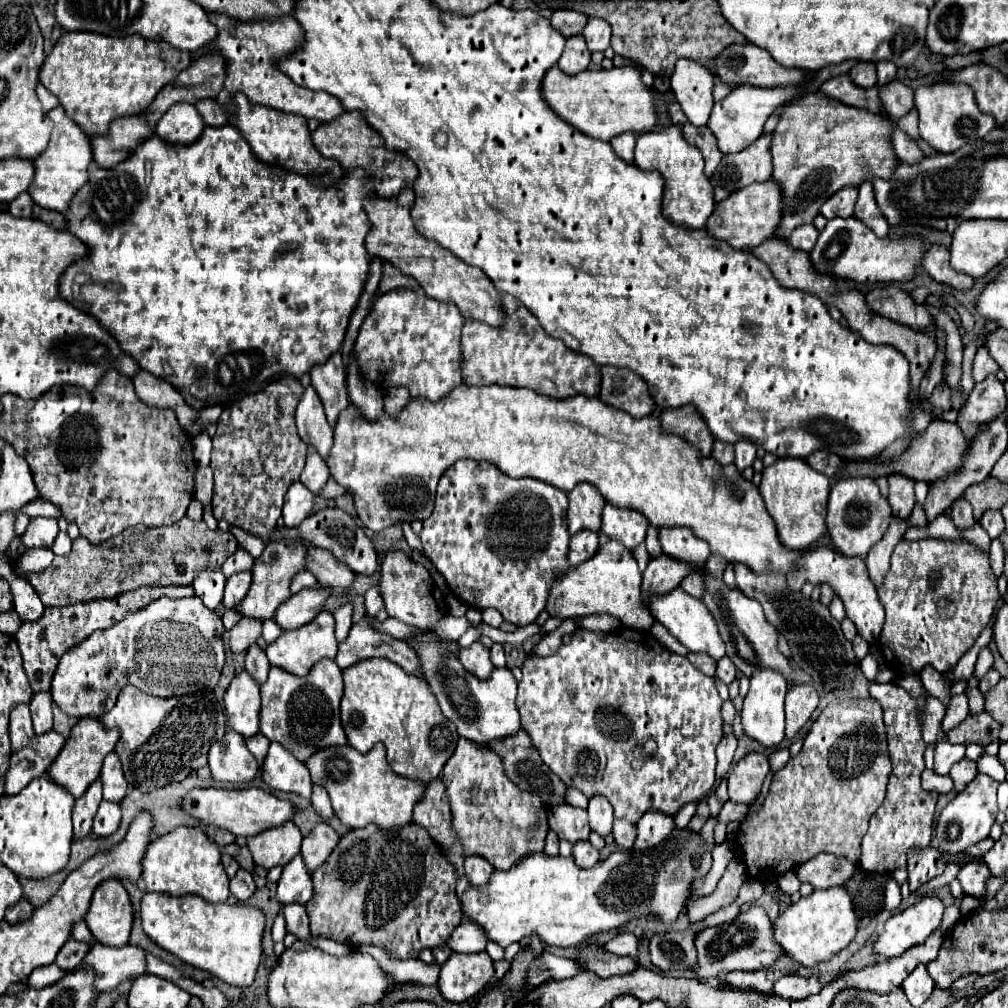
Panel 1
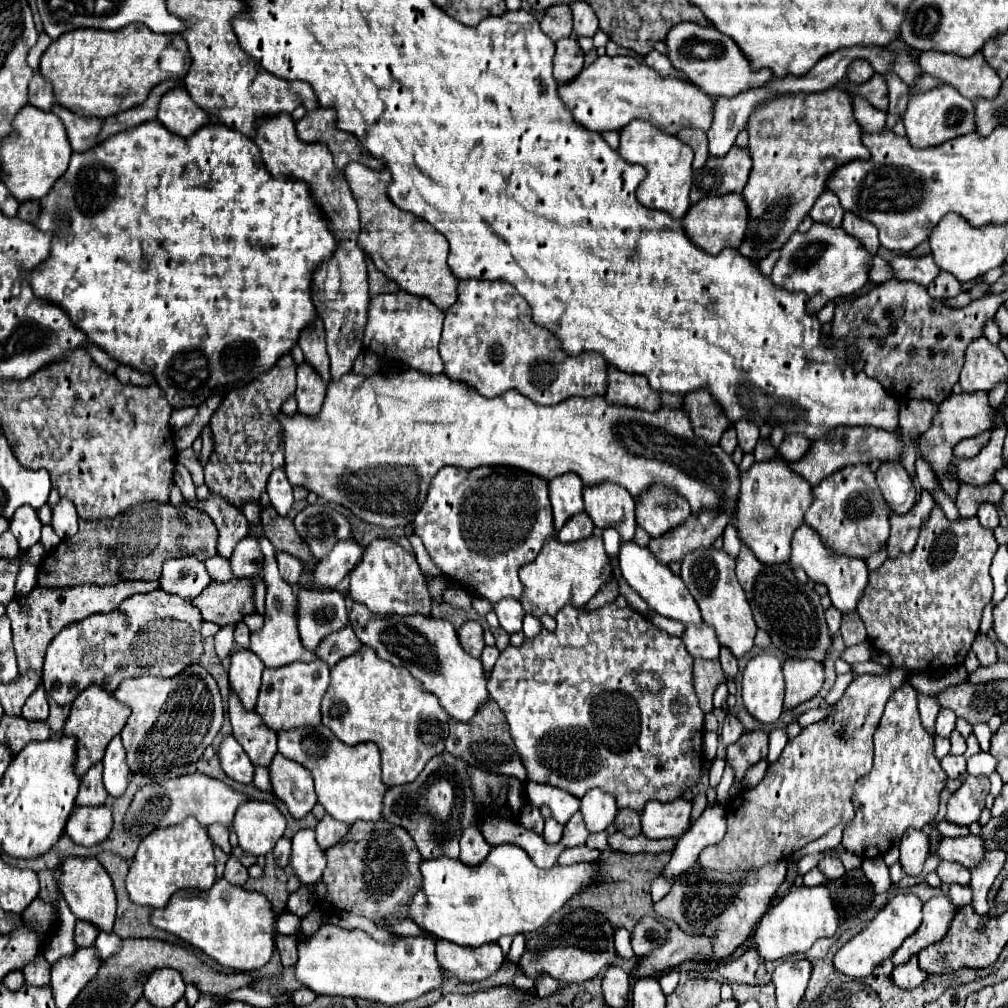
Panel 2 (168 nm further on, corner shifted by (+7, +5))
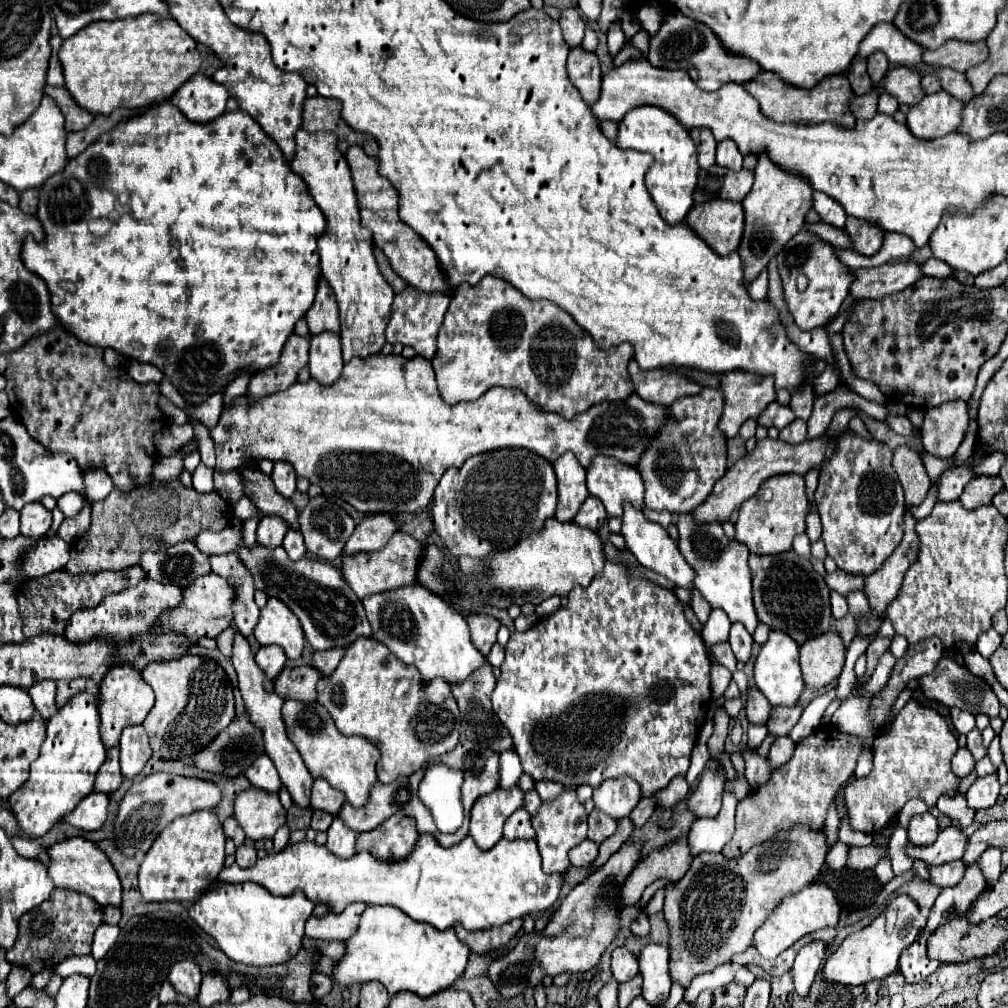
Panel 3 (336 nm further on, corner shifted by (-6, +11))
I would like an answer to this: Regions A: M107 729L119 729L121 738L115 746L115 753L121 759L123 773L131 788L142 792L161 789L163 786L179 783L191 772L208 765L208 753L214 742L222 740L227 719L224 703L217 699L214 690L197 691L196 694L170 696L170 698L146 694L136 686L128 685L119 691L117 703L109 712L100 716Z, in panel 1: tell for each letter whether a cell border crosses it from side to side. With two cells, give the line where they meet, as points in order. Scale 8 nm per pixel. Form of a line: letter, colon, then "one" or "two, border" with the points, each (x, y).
A: one

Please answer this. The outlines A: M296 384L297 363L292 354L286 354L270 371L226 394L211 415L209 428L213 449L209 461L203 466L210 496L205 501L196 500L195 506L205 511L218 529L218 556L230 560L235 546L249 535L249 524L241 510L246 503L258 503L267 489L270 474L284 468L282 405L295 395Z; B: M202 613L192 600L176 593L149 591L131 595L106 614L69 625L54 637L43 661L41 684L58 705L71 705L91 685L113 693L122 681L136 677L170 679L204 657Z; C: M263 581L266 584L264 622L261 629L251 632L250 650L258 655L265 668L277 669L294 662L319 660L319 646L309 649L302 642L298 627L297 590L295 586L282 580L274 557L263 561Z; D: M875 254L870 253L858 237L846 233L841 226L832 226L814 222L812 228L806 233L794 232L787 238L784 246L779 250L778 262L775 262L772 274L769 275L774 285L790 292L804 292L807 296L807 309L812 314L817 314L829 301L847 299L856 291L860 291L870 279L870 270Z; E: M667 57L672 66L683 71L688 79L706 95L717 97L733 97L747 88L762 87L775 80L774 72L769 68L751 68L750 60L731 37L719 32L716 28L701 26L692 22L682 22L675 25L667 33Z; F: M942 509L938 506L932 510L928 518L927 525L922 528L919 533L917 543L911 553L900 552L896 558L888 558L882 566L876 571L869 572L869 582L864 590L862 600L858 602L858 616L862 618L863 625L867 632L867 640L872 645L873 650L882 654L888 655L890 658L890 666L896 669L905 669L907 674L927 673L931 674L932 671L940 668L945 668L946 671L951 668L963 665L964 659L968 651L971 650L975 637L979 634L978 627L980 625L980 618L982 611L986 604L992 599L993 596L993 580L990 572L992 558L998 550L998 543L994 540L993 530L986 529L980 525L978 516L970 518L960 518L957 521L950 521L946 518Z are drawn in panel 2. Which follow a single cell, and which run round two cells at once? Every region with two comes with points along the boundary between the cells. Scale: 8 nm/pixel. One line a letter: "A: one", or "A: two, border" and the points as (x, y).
A: two, border (210, 493), (217, 493), (240, 510)
B: one
C: one
D: one
E: one
F: one

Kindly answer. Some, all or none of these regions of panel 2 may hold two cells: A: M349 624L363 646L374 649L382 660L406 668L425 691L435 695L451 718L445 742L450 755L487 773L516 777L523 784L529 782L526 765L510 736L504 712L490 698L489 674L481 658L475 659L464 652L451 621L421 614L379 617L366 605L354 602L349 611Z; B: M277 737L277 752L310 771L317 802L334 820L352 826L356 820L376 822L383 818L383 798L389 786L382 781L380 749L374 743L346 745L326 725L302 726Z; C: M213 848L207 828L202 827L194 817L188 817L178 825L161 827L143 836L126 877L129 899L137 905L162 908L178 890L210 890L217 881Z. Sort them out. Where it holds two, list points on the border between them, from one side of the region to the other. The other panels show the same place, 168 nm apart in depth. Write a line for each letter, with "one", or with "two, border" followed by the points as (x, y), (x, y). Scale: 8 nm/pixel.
A: two, border (491, 701), (467, 722), (451, 718)
B: one
C: one

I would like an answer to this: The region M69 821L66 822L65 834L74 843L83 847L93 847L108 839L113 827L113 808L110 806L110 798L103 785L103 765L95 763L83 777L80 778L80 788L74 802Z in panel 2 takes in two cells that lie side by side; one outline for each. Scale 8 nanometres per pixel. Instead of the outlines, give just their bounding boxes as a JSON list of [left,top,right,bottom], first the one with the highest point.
[[74,763,110,808],[65,803,113,847]]

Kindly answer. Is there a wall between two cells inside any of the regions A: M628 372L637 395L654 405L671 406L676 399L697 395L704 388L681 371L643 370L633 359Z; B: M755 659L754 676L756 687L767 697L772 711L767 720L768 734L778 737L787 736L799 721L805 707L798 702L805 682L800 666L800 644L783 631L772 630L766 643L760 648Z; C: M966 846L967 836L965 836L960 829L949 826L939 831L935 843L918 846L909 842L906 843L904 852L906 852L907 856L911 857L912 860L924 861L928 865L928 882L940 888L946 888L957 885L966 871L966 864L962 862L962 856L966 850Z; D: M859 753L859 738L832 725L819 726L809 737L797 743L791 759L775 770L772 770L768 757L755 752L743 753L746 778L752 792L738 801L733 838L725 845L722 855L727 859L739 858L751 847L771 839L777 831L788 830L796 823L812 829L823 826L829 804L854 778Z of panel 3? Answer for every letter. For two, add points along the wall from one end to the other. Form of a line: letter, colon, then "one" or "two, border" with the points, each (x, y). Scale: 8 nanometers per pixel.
A: one
B: two, border (798, 702), (791, 706), (772, 706)
C: two, border (961, 860), (951, 860), (928, 866)
D: two, border (773, 770), (770, 776), (752, 791)

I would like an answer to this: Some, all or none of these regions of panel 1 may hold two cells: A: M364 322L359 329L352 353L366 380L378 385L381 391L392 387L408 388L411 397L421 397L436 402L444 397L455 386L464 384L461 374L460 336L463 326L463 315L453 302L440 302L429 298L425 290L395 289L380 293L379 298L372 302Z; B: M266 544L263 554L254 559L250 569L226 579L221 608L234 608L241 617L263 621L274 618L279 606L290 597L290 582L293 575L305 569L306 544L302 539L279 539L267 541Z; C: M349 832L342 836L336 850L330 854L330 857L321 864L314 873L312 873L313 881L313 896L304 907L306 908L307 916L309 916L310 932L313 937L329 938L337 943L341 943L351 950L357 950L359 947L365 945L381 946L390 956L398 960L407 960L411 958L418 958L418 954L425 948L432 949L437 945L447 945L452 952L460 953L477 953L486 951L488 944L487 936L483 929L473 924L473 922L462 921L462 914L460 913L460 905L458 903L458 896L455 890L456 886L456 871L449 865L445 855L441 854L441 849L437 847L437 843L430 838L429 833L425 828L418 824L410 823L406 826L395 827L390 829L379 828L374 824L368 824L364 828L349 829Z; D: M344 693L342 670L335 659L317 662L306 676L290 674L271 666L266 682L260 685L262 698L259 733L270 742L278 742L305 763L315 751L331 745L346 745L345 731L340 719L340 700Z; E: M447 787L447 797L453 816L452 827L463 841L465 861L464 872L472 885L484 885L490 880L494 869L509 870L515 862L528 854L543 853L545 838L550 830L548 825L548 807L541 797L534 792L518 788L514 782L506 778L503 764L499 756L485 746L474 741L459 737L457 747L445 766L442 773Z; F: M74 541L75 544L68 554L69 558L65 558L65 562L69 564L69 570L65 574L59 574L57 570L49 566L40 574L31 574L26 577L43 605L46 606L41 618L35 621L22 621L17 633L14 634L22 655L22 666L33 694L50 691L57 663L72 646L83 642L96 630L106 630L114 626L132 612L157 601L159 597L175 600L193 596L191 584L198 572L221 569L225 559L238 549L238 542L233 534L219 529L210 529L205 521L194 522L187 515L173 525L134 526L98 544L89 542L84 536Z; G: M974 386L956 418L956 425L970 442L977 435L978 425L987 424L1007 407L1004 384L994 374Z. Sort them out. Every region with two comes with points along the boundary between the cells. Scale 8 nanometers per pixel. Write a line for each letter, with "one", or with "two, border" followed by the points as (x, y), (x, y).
A: one
B: two, border (251, 568), (250, 585), (244, 596), (233, 607)
C: two, border (462, 921), (450, 932), (445, 942), (446, 944)
D: one
E: two, border (466, 857), (470, 854), (480, 855), (494, 868)
F: two, border (190, 586), (143, 585), (110, 598), (100, 597), (46, 607)
G: one

